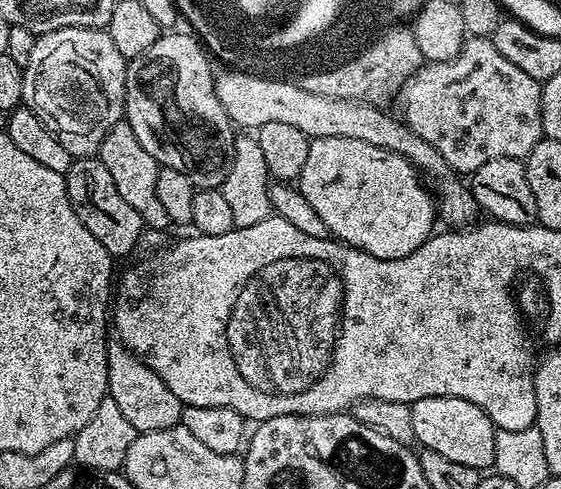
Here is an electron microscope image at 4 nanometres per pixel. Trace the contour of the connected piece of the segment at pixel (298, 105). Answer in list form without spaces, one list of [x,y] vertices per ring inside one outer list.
[[[224,71],[217,72],[216,94],[226,111],[229,121],[233,126],[242,128],[244,131],[259,130],[266,123],[287,123],[289,127],[298,127],[310,139],[317,137],[337,137],[338,139],[362,139],[362,143],[370,143],[374,147],[382,147],[386,151],[394,151],[402,155],[416,169],[417,173],[423,175],[430,182],[431,192],[434,194],[436,211],[441,222],[445,221],[448,227],[467,227],[477,220],[478,206],[471,188],[464,185],[459,176],[442,159],[442,155],[422,135],[418,135],[399,116],[391,117],[386,110],[380,109],[379,104],[371,101],[355,101],[354,99],[330,99],[330,95],[314,95],[314,91],[302,91],[302,87],[295,81],[271,81],[271,76],[257,75],[255,72]]]

